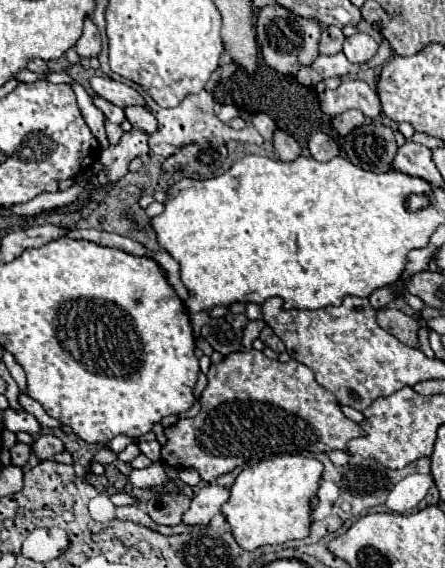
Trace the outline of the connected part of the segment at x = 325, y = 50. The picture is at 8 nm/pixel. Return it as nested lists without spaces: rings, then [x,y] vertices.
[[[326,27],[326,29],[322,29],[320,53],[322,55],[332,55],[332,53],[342,51],[342,41],[344,41],[342,29],[338,29],[338,27]]]

